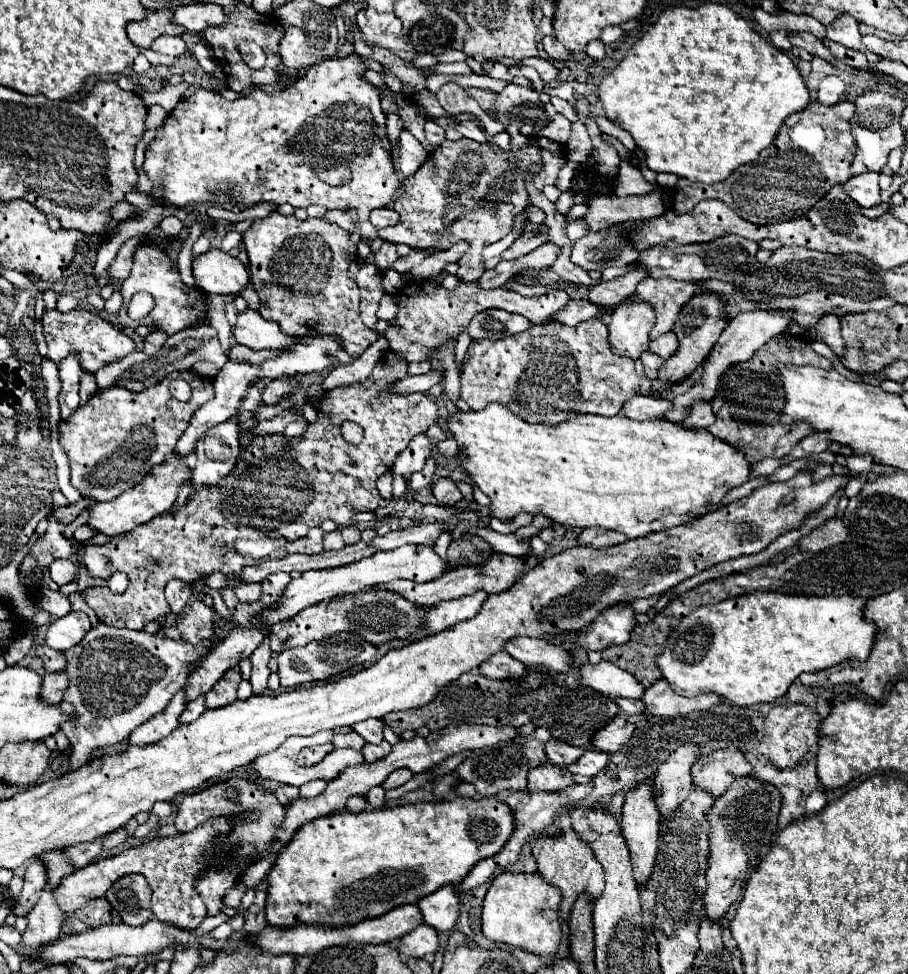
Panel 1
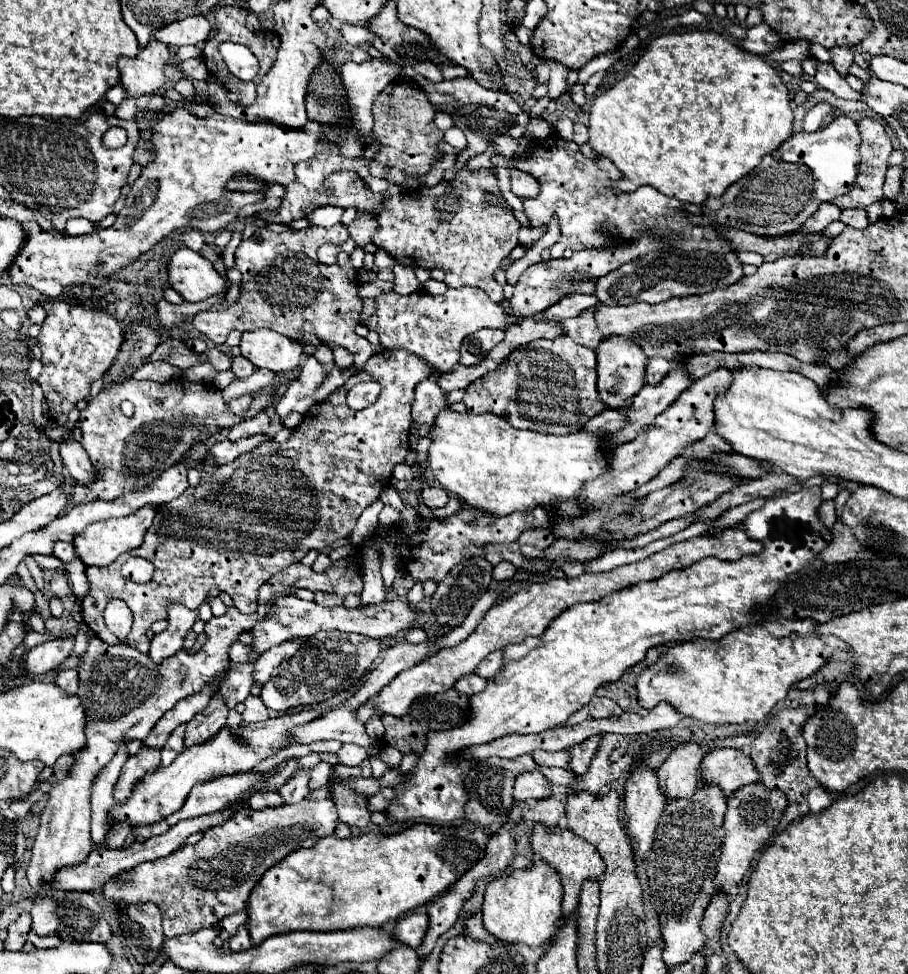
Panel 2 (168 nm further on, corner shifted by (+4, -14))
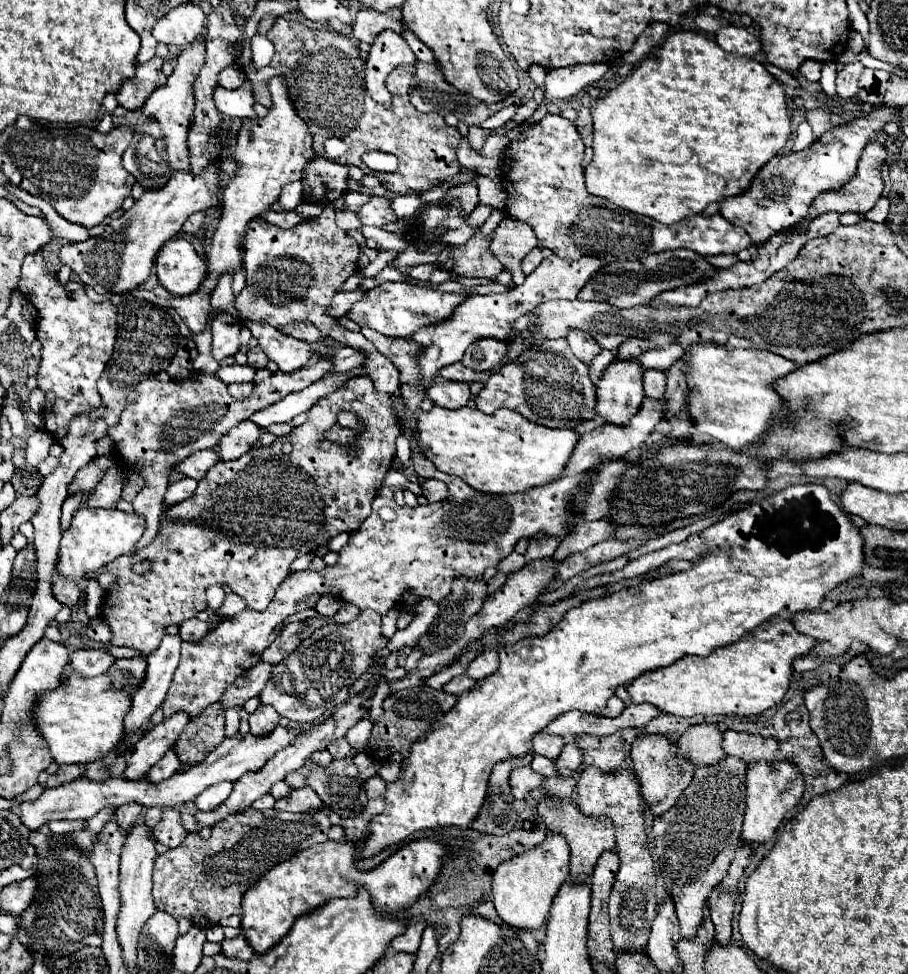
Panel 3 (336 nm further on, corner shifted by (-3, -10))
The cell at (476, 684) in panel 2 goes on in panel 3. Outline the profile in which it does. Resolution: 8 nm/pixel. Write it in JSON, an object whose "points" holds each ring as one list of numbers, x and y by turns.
{"points":[[464,673,464,675,458,675,458,677,454,677,452,681,448,681,442,689,444,689,446,693,452,693,452,695,462,695,462,693,468,691,470,687,474,687,474,683,478,683,478,681,472,679,472,677,468,677,468,675]]}

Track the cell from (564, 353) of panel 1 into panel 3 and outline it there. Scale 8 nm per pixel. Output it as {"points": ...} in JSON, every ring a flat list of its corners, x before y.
{"points":[[552,339,546,341,546,347,532,345,520,359,496,369,474,397,474,403,482,413,494,413,500,407,508,407,538,425,574,429,582,421,596,417,594,383,588,371,590,365,582,363,564,339]]}

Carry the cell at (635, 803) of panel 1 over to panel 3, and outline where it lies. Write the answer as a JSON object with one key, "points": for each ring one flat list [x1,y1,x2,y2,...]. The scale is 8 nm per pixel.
{"points":[[642,735,632,743,632,765,636,779,640,783,642,799,650,807,654,817,664,815,682,795,682,791,690,785,694,767,686,761,676,761,676,745,672,745,662,735]]}

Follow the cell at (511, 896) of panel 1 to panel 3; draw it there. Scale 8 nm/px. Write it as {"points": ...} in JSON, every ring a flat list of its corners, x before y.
{"points":[[548,835,542,845,526,851,524,855,500,863,498,869,494,871,492,883,494,907,500,919,516,929,540,929,548,919,548,911,552,907,556,893,568,879,570,871,568,859,570,857,566,839,562,835]]}

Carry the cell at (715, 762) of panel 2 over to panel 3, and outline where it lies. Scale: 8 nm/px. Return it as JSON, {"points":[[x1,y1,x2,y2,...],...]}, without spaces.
{"points":[[728,731,728,733,724,733,722,749,726,751,726,755,738,757,744,763,756,763,756,761,772,763,772,761,776,761,778,743,770,737,766,739,760,735,746,735,746,733]]}

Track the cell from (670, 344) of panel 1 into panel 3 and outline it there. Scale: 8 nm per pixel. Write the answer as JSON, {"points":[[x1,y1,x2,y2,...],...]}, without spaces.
{"points":[[646,369,644,371,644,393,650,399,662,397,666,391,666,373,660,369]]}

